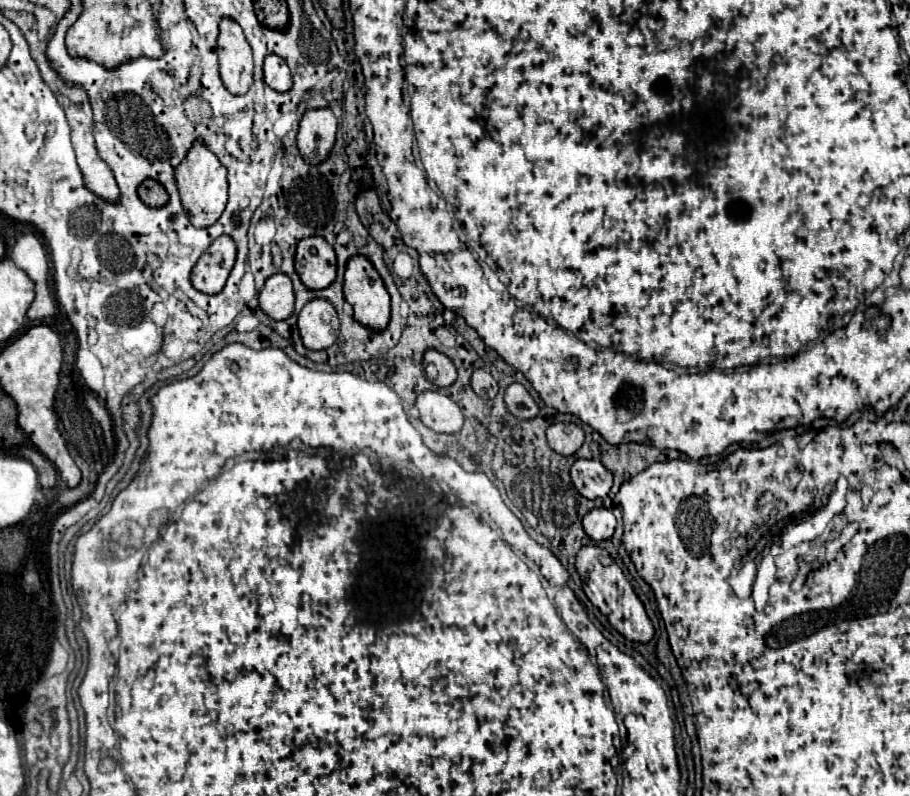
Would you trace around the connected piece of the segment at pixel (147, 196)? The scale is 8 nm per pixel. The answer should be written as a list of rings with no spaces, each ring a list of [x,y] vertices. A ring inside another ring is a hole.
[[[143,180],[139,186],[139,198],[147,206],[165,206],[169,200],[169,194],[157,180]]]

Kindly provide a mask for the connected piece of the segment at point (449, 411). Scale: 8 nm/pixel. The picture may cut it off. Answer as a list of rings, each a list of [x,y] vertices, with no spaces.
[[[437,390],[421,392],[417,396],[415,408],[419,410],[419,420],[435,432],[457,434],[463,428],[461,408],[449,396]]]

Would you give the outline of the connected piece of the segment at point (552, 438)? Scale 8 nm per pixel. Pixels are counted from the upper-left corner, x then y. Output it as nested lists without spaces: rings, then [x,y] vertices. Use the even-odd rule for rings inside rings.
[[[555,422],[547,428],[547,442],[561,456],[575,454],[581,448],[583,438],[585,438],[585,434],[577,424]]]

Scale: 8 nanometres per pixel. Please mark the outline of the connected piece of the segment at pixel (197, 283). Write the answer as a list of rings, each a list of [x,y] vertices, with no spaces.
[[[219,236],[197,260],[191,282],[199,292],[217,294],[223,290],[235,264],[235,242],[231,236]]]

